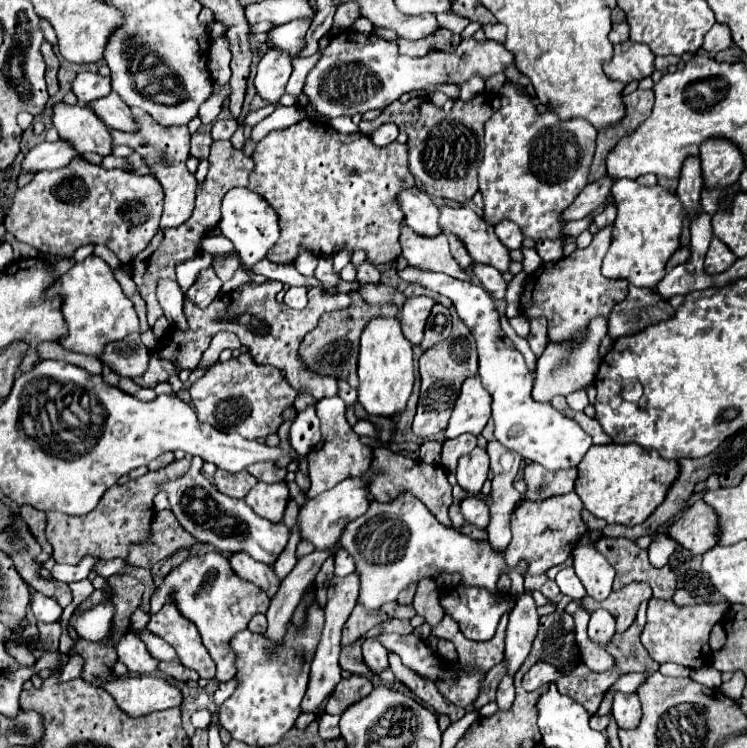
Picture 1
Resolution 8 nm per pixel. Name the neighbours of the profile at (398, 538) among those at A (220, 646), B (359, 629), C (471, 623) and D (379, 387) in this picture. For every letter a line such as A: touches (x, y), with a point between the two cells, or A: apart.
A: apart
B: touches (366, 609)
C: touches (476, 587)
D: apart

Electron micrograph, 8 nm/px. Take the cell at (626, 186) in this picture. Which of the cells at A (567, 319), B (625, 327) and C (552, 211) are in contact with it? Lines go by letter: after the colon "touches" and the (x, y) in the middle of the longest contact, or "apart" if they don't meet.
A: touches (603, 258)
B: touches (642, 286)
C: apart

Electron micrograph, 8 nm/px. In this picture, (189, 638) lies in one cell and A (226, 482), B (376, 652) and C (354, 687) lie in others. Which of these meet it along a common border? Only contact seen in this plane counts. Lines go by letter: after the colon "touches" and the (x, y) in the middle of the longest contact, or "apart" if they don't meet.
A: apart
B: apart
C: apart

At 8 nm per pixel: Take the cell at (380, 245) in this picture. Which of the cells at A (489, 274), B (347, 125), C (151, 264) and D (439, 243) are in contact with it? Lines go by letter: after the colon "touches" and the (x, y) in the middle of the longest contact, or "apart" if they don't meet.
A: apart
B: touches (340, 131)
C: touches (250, 171)
D: touches (398, 239)

